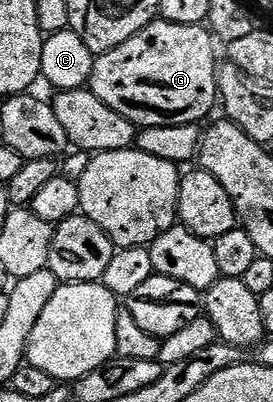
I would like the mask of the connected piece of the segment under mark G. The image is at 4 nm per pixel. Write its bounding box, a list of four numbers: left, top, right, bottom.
[88,20,219,126]

